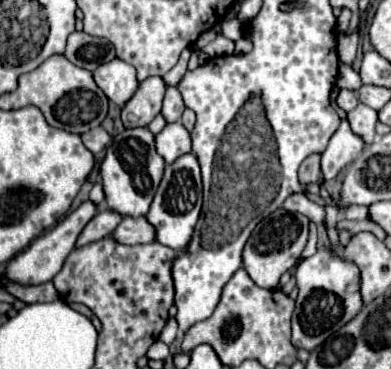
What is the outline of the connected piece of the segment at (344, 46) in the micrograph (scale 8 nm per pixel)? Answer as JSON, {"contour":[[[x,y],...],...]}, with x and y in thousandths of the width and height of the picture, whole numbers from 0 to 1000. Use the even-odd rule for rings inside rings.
{"contour":[[[908,76],[903,87],[893,92],[877,92],[862,114],[862,136],[867,136],[867,157],[887,173],[903,173],[908,163],[908,141],[913,141],[913,125],[918,125],[918,76]]]}

